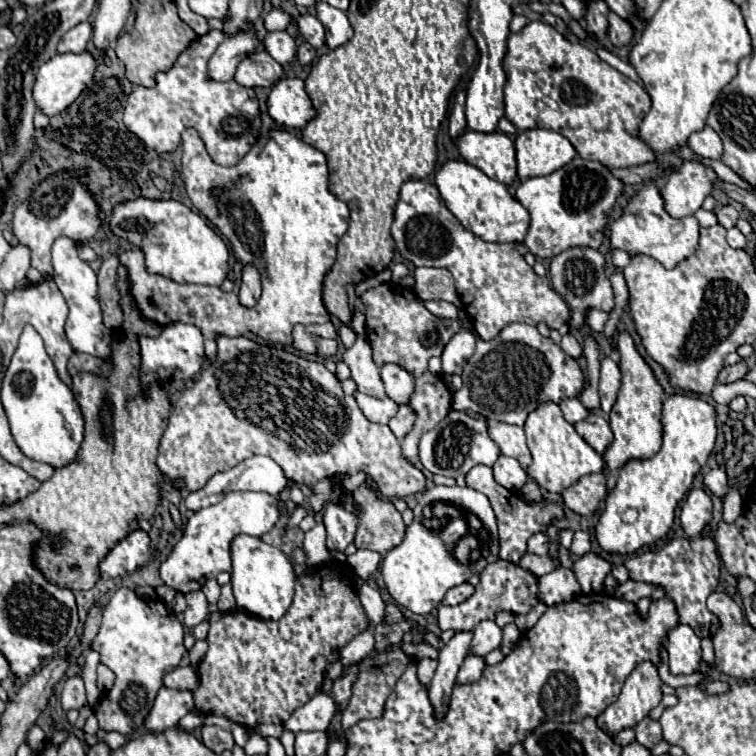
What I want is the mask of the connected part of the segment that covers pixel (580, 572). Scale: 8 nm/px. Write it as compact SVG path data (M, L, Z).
M589 551L573 563L573 573L583 593L599 593L603 589L605 577L611 573L611 565L605 559L597 557L593 551Z

